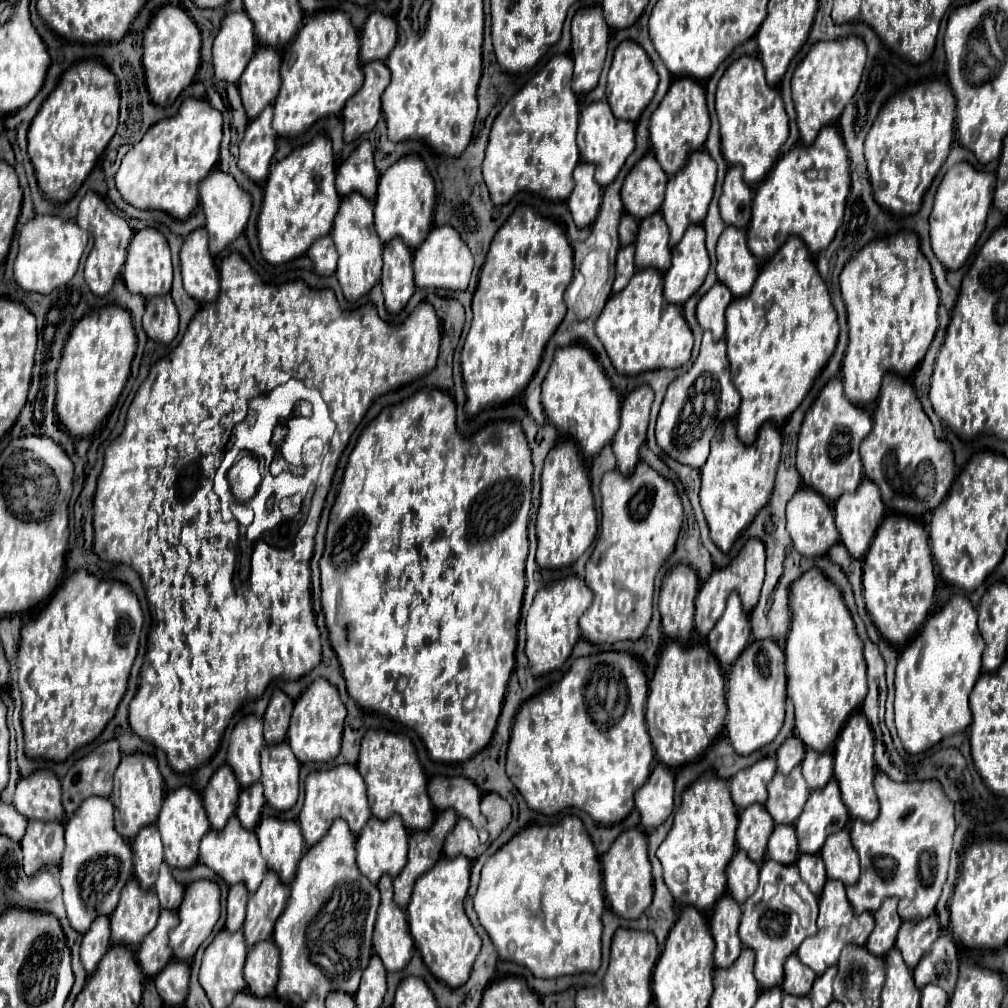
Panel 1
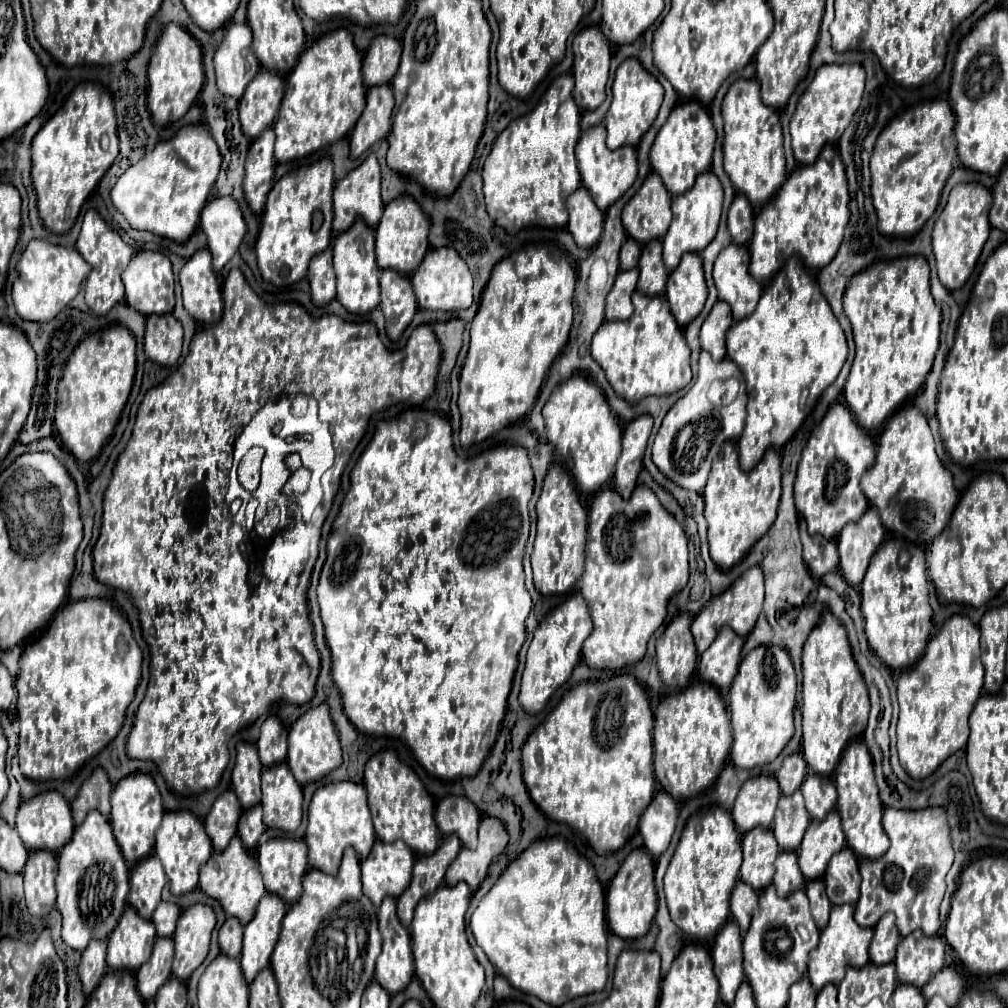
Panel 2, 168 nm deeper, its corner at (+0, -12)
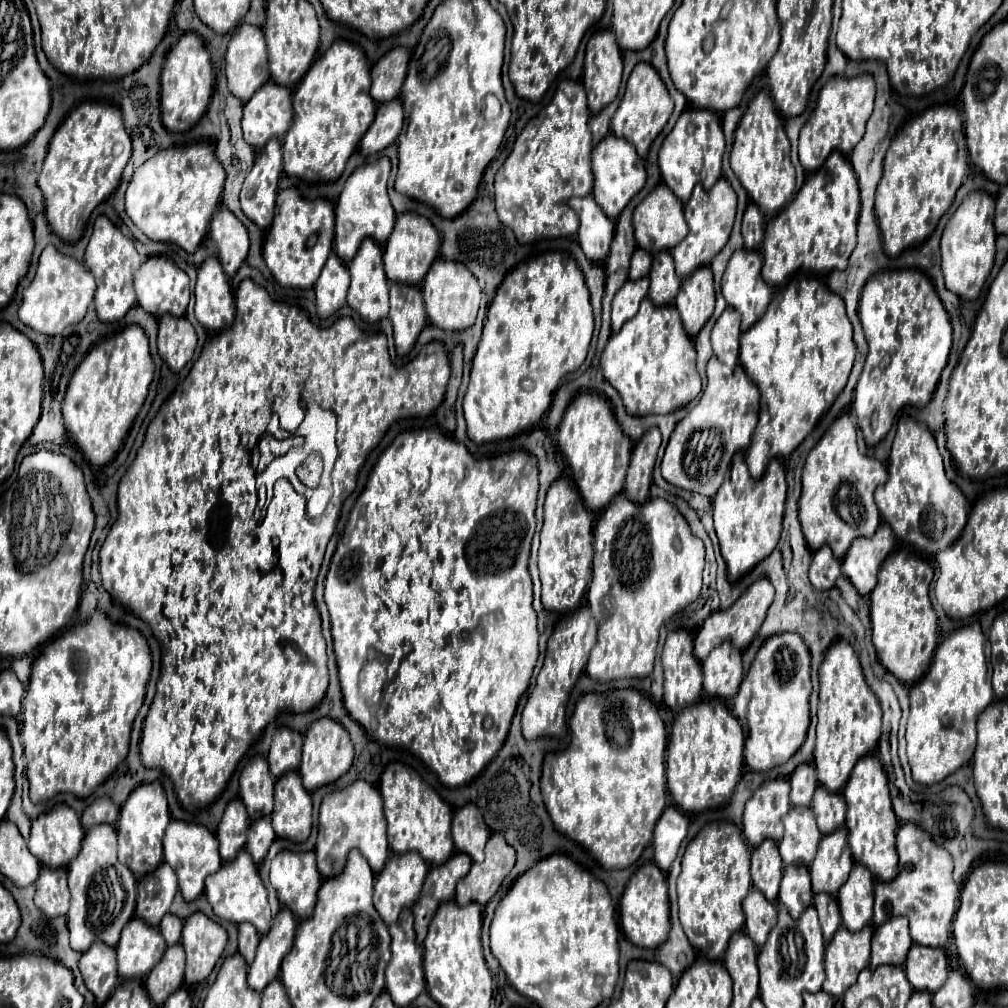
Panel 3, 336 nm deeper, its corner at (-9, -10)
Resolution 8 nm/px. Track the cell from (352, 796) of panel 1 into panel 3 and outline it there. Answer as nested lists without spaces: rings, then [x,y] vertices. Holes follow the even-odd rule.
[[[353,781],[345,789],[331,791],[323,797],[319,811],[319,837],[315,845],[317,867],[323,877],[337,875],[347,861],[347,853],[351,849],[365,849],[365,859],[369,861],[373,871],[379,871],[389,855],[387,835],[385,835],[385,815],[379,791],[367,781]]]

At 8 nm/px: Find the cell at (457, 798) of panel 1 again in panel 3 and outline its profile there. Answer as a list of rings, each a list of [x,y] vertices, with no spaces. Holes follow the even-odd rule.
[[[465,803],[453,813],[451,831],[455,839],[455,849],[467,853],[473,861],[483,861],[485,841],[491,835],[483,821],[481,809],[475,803]]]

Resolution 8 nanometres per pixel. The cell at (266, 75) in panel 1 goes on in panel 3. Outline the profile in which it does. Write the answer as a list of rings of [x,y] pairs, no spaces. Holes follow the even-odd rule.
[[[267,81],[243,109],[243,133],[247,143],[255,149],[263,149],[269,139],[281,139],[291,125],[291,115],[291,89]]]

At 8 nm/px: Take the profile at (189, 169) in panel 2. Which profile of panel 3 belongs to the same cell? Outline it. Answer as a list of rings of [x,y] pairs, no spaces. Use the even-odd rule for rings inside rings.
[[[209,141],[163,149],[133,173],[125,193],[125,211],[149,239],[169,241],[193,253],[207,233],[211,215],[219,207],[223,183],[223,165]]]

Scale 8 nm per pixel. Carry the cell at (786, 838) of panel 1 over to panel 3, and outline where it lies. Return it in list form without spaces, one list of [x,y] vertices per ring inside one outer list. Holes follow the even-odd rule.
[[[787,865],[785,867],[777,899],[791,911],[791,915],[801,915],[803,907],[813,903],[809,869],[805,865]]]

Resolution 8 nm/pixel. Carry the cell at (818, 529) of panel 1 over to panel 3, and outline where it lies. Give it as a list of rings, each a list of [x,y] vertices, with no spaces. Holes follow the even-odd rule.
[[[823,545],[821,549],[817,549],[817,551],[813,553],[813,563],[811,563],[811,567],[809,567],[809,581],[811,581],[811,585],[813,585],[815,589],[825,591],[825,589],[835,587],[835,581],[837,581],[839,577],[841,577],[841,559],[837,559],[837,557],[833,555],[833,551],[831,551],[829,545]]]

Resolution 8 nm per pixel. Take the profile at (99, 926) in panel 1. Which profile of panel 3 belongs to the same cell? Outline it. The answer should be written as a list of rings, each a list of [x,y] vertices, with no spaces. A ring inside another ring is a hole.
[[[99,939],[83,953],[79,961],[81,975],[87,989],[95,995],[97,1005],[103,1005],[117,985],[117,963],[115,949],[101,943]]]

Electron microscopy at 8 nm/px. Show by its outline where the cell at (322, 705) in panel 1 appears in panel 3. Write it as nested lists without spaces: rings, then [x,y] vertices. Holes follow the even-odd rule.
[[[321,717],[321,719],[313,721],[305,733],[303,757],[301,757],[301,765],[299,765],[299,775],[301,775],[307,791],[313,791],[321,785],[327,785],[327,783],[339,779],[341,775],[345,775],[349,771],[351,763],[353,763],[353,743],[351,743],[345,727],[329,717]]]

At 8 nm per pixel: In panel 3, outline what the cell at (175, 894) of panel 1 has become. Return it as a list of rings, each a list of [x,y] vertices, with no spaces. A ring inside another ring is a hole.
[[[167,913],[163,919],[161,919],[161,925],[159,925],[159,931],[161,935],[165,937],[167,945],[171,943],[177,943],[181,939],[181,929],[183,929],[183,921],[173,915],[173,913]]]

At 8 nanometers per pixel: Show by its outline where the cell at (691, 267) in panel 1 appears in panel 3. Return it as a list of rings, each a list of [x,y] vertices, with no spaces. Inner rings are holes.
[[[697,267],[687,279],[681,281],[675,307],[681,313],[683,329],[687,335],[695,337],[715,309],[713,273],[709,267]]]

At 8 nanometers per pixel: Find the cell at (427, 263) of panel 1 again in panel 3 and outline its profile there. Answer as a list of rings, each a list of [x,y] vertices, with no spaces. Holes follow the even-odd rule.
[[[443,257],[435,259],[431,271],[423,281],[421,291],[427,307],[427,317],[435,327],[441,327],[445,331],[457,331],[457,329],[467,329],[475,323],[481,303],[481,289],[475,275],[467,267],[463,267],[463,263],[449,261]]]

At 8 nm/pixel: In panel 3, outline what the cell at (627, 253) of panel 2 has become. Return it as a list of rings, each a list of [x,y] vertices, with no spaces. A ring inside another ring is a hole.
[[[641,247],[635,249],[633,257],[631,257],[631,267],[629,267],[629,279],[641,279],[649,273],[651,267],[651,255],[647,251],[643,251]]]

